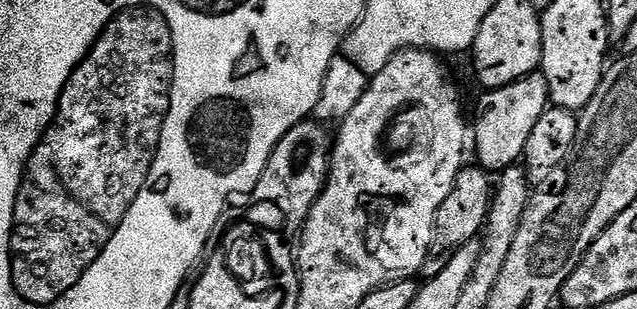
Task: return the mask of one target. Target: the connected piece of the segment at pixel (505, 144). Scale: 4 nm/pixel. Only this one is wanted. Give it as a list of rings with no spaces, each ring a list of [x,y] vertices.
[[[536,71],[482,95],[484,97],[479,101],[479,122],[473,125],[473,153],[475,149],[479,156],[478,164],[488,171],[512,168],[522,158],[529,143],[529,135],[533,127],[537,127],[537,119],[541,119],[541,115],[549,108],[545,75]]]

